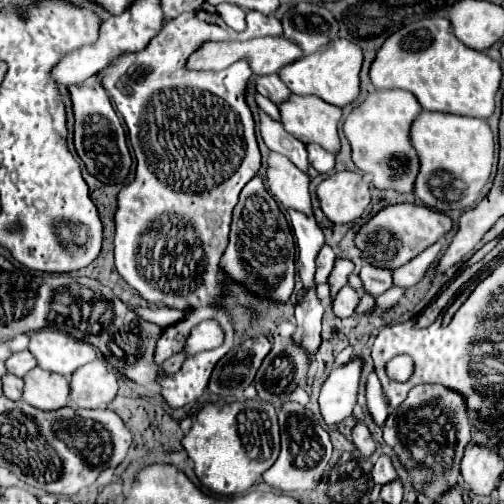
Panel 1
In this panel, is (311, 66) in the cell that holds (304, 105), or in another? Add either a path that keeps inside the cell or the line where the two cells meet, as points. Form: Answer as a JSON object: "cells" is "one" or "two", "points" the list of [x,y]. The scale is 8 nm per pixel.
{"cells":"two","points":[[292,93],[321,98],[321,100],[343,109]]}

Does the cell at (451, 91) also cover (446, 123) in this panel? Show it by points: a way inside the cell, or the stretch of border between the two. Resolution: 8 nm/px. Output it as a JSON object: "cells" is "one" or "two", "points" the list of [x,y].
{"cells":"two","points":[[424,109],[488,120]]}

